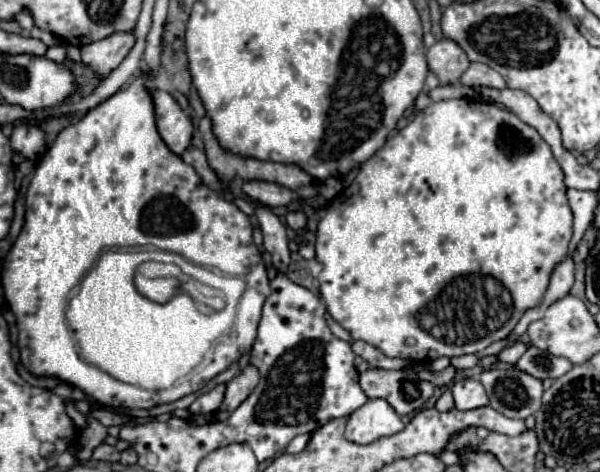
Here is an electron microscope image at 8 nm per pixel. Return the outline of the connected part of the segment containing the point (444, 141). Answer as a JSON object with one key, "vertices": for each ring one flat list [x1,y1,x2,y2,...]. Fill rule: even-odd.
{"vertices":[[442,100,424,108,406,128,388,138,388,142,378,150,366,166,360,166,358,176,344,192,340,192,324,210,324,216,318,224,316,232,316,262,322,264,322,272,318,274,320,296,326,302,328,314,350,332,354,340,364,340,374,348,382,350,390,358,406,358,414,362,430,362,440,356,464,356,478,354,492,342,504,340,522,314,530,308,542,304,542,296,548,288,550,274,556,264,566,260,568,244,572,238,572,212,566,200,564,174,560,164,556,162,550,146,542,140,542,136,528,124,524,124,512,112,500,110,486,102,474,100]]}

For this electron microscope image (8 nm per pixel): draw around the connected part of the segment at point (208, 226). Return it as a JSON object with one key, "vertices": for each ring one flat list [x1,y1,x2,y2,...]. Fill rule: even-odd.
{"vertices":[[146,76,136,78,130,88,116,92,100,106,92,108,80,122,64,128,58,134,56,142,48,148,44,158,38,162,26,192,24,226,14,246,4,258,4,280,2,280,4,296,10,304,12,314,16,316,16,326,20,328,18,348,24,368,34,376,60,378,62,382,80,388,92,400,108,408,126,408,126,410,150,410,158,404,180,400,182,396,204,388,212,378,216,378,222,370,226,370,232,362,236,362,244,352,252,348,262,318,262,306,270,294,270,282,262,256,256,244,252,242,250,218,244,212,240,212,236,204,222,200,218,192,206,188,206,184,202,186,202,180,194,172,194,168,190,168,190,164,186,164,180,156,168,150,168,146,162,142,156,130,154,104,150,92,146,90,144,80],[114,246,154,246,158,250,182,254,194,264,218,268,224,274,246,280,246,292,238,302,238,314,234,324,236,332,228,342,222,342,214,348,212,364,206,366,200,374,168,390,146,390,134,384,120,382,78,356,76,344,66,324,68,294,84,278,86,270,92,266,98,254,104,248,114,248]]}

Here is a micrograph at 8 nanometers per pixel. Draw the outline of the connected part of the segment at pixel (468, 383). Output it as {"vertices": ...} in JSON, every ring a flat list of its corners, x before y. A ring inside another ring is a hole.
{"vertices":[[466,378,462,382,454,382,452,394,454,394,454,400,456,400,456,408,462,410,462,412,488,406,486,390,482,388,482,384,478,380]]}

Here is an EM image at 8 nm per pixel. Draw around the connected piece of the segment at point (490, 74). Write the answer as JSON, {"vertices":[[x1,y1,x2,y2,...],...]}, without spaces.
{"vertices":[[472,62,470,68,462,74,460,82,464,86,490,86,490,88,506,88,506,82,498,72,482,62]]}

